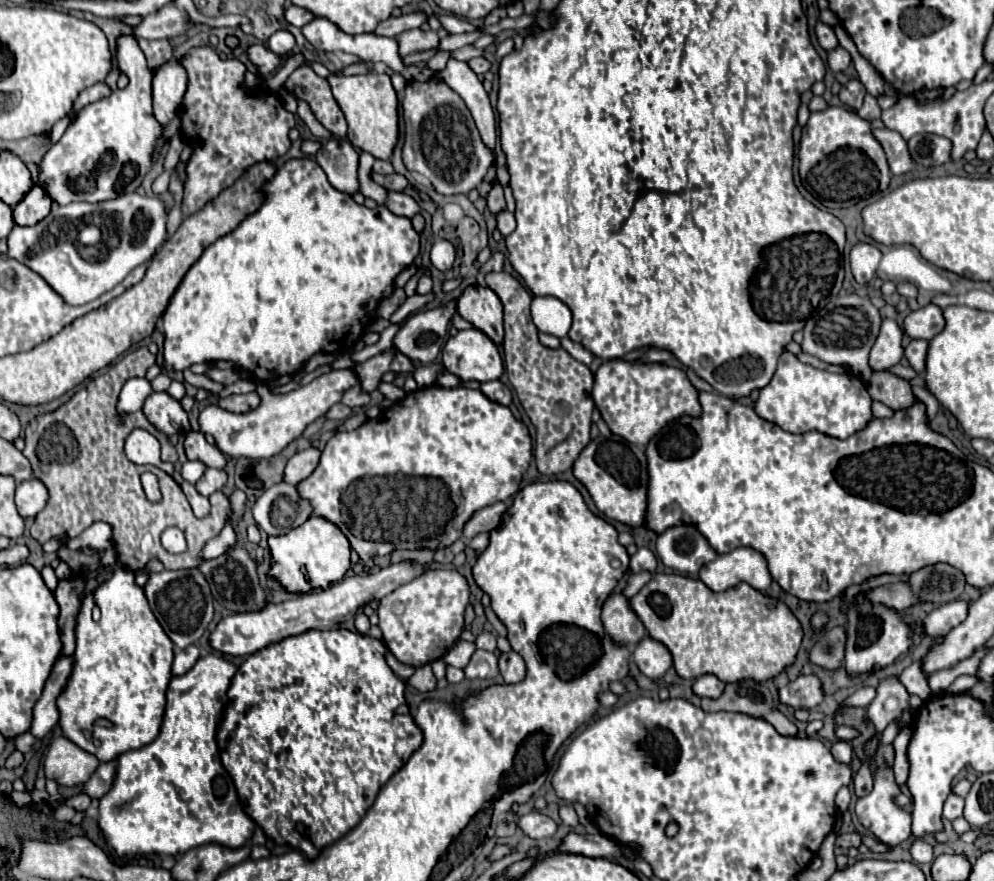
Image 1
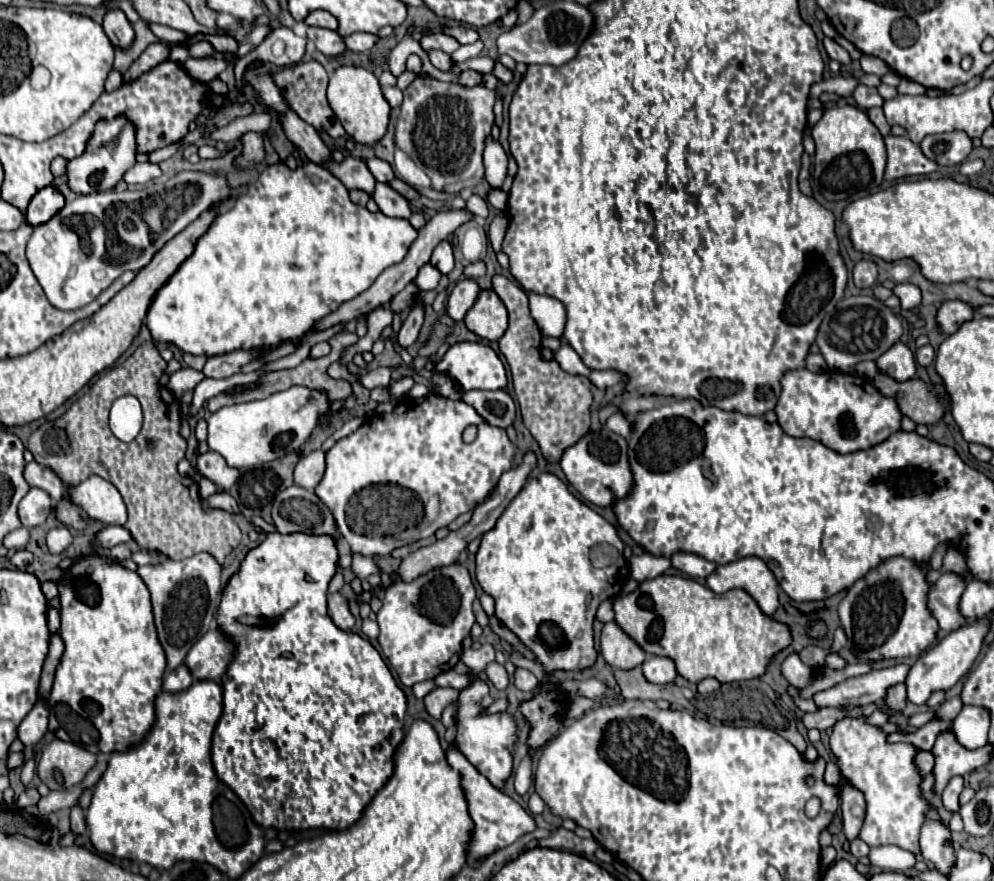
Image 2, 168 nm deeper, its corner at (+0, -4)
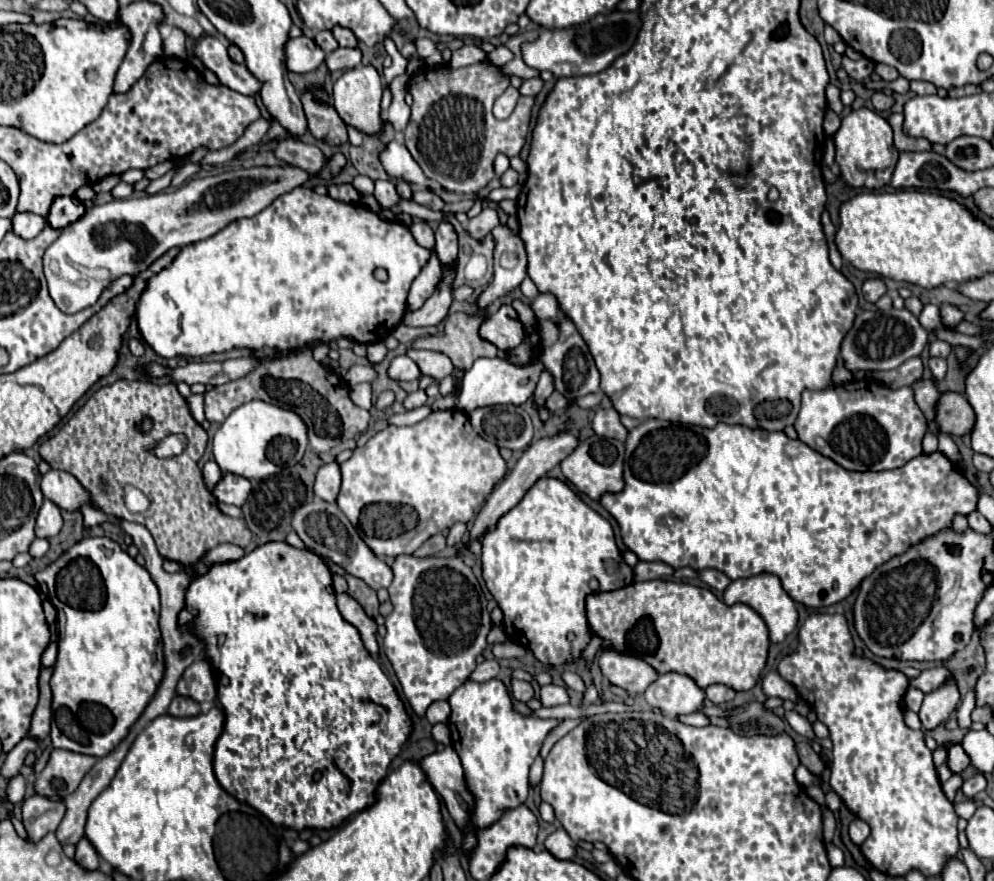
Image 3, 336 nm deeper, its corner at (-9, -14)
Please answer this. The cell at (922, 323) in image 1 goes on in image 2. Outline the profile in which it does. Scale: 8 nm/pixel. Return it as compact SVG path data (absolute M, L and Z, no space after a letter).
M946 301L938 311L938 327L942 333L956 333L958 327L974 319L974 307L966 301Z

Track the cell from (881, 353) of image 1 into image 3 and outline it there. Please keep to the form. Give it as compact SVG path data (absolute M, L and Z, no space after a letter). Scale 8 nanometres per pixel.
M919 379L915 381L913 385L913 393L915 393L915 403L919 405L919 409L925 413L925 417L929 419L929 429L939 435L935 423L933 423L933 417L935 417L935 403L939 399L939 391L935 389L935 385L927 379Z

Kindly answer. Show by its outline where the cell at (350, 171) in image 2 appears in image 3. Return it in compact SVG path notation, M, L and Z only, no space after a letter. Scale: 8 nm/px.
M291 137L279 141L279 145L275 149L275 155L289 165L297 165L297 167L305 169L311 175L319 173L329 163L329 159L321 153L319 147L307 145L303 141L291 139Z

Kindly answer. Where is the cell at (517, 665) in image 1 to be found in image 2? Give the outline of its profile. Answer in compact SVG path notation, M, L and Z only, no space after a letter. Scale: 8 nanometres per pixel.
M516 669L514 683L516 683L516 687L520 691L534 691L540 685L540 681L530 671L526 671L526 669Z

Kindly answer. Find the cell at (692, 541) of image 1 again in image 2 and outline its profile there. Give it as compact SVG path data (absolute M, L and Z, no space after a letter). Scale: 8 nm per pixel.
M674 553L670 561L672 561L672 567L684 571L694 579L706 579L716 569L716 563L706 561L704 557L694 553Z

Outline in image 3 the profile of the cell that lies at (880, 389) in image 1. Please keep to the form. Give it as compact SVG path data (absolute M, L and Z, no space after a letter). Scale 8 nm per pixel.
M953 391L941 393L935 407L935 425L949 435L967 435L975 423L975 413L969 401Z

